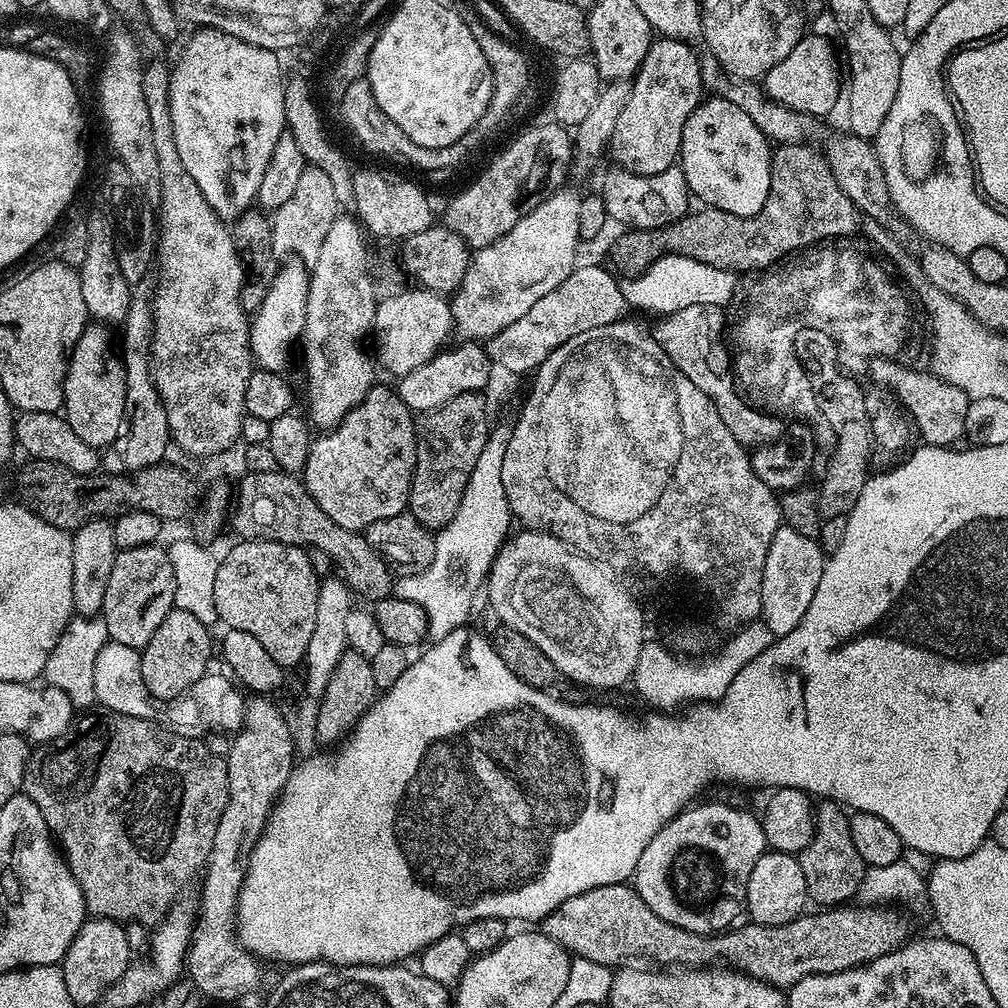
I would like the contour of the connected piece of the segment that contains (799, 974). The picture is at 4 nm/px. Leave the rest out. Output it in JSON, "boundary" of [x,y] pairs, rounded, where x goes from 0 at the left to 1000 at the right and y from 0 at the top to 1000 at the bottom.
{"boundary":[[[622,876],[602,877],[558,895],[558,899],[540,910],[538,924],[568,949],[585,954],[604,958],[646,954],[659,962],[714,957],[781,982],[801,968],[827,966],[861,956],[902,932],[901,913],[895,906],[888,905],[888,900],[845,900],[825,899],[820,903],[806,903],[810,905],[803,904],[783,917],[772,919],[739,915],[736,920],[715,925],[712,929],[697,929],[677,923],[677,919],[669,919],[661,915],[661,911],[653,911],[653,907],[637,895],[630,880]]]}

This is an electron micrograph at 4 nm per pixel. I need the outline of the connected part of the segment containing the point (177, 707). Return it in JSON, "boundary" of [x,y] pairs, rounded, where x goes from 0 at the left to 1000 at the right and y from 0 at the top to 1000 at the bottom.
{"boundary":[[[205,667],[174,692],[167,694],[151,692],[151,702],[159,702],[159,710],[147,710],[145,714],[153,715],[154,718],[161,719],[179,731],[190,733],[202,732],[202,729],[208,726],[230,728],[237,725],[242,717],[244,692],[238,688],[239,684],[231,676],[225,670],[222,671]]]}

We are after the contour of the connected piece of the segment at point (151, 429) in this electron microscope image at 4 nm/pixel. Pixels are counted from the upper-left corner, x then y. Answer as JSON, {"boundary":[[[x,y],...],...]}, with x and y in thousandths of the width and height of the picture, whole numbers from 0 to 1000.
{"boundary":[[[139,292],[132,293],[131,299],[129,300],[129,308],[125,315],[121,318],[121,326],[123,325],[123,345],[121,341],[121,356],[123,359],[123,370],[125,371],[125,407],[123,408],[123,423],[119,426],[118,431],[113,435],[113,438],[108,440],[106,444],[102,445],[101,448],[101,464],[102,467],[111,469],[112,472],[126,472],[129,468],[136,468],[137,466],[141,466],[142,464],[148,464],[149,462],[153,462],[154,460],[160,459],[164,455],[163,452],[167,448],[167,444],[169,445],[169,434],[167,432],[167,420],[165,419],[165,403],[161,399],[161,395],[157,391],[157,387],[155,386],[155,380],[153,379],[153,375],[151,374],[151,326],[153,324],[153,314],[151,312],[151,304],[152,299],[150,297],[147,298],[143,294],[139,294]]]}

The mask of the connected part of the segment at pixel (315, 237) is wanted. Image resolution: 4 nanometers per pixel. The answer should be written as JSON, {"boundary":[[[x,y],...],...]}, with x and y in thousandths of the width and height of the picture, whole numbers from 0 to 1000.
{"boundary":[[[309,165],[302,166],[300,177],[297,178],[292,192],[268,214],[270,247],[274,249],[275,255],[297,256],[302,260],[313,258],[315,248],[319,248],[319,240],[323,237],[323,231],[327,229],[327,220],[331,220],[335,212],[333,205],[335,205],[335,199],[327,177],[319,169]]]}

